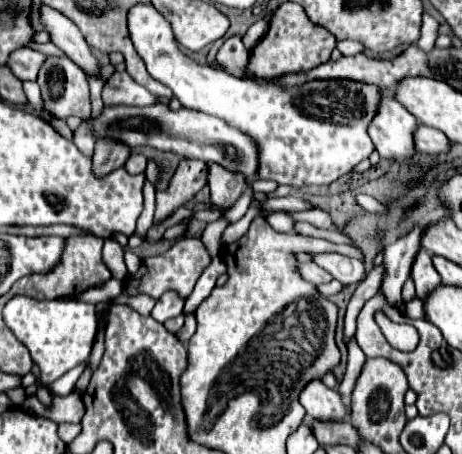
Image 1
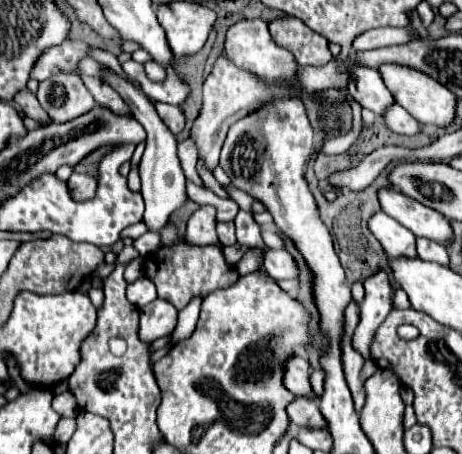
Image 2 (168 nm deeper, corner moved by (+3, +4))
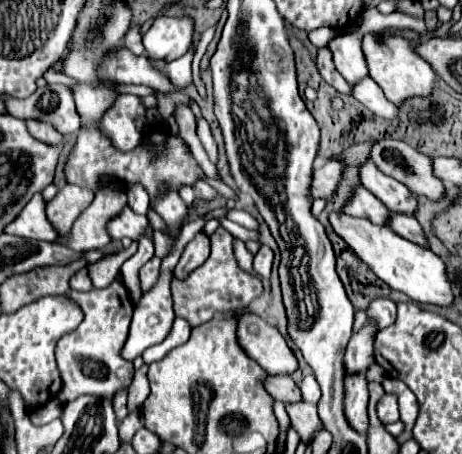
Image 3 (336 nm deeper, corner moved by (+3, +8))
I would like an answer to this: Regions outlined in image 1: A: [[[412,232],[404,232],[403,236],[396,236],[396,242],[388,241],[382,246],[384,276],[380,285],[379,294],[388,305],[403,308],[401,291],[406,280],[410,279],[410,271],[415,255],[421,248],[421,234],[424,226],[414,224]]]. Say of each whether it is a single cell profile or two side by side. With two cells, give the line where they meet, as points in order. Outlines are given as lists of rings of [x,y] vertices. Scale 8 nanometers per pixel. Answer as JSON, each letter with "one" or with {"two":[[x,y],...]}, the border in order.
{"A":"one"}

